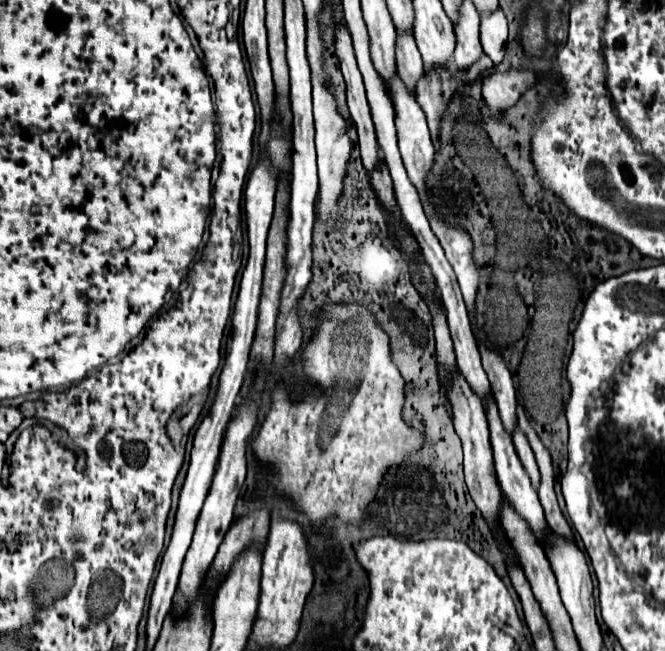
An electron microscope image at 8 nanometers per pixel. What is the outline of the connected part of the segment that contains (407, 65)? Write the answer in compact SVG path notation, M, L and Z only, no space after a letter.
M397 36L397 70L405 76L405 84L415 96L417 80L423 76L423 62L411 36Z

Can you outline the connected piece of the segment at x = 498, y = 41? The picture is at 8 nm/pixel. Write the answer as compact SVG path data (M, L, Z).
M499 8L491 16L483 16L481 18L481 44L483 44L483 52L491 58L491 62L495 66L503 62L505 42L507 42L507 20L505 20L501 8Z

